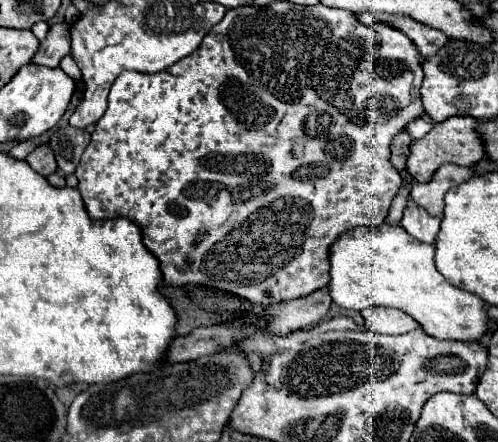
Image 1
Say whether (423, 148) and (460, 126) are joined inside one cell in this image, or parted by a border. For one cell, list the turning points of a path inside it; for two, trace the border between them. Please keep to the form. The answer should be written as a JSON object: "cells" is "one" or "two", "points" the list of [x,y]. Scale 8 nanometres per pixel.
{"cells":"one","points":[[428,153],[431,146],[446,126]]}

